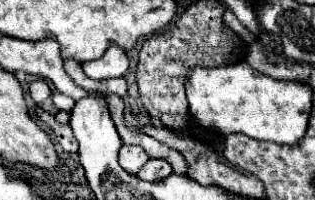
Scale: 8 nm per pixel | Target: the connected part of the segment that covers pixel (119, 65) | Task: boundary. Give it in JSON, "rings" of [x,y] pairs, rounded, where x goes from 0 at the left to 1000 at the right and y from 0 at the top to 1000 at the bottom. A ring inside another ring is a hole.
{"rings":[[[352,215],[327,285],[314,285],[302,305],[276,305],[257,335],[276,385],[289,385],[302,405],[333,405],[333,395],[359,395],[359,385],[390,385],[397,355],[410,345],[410,285],[378,225]]]}

